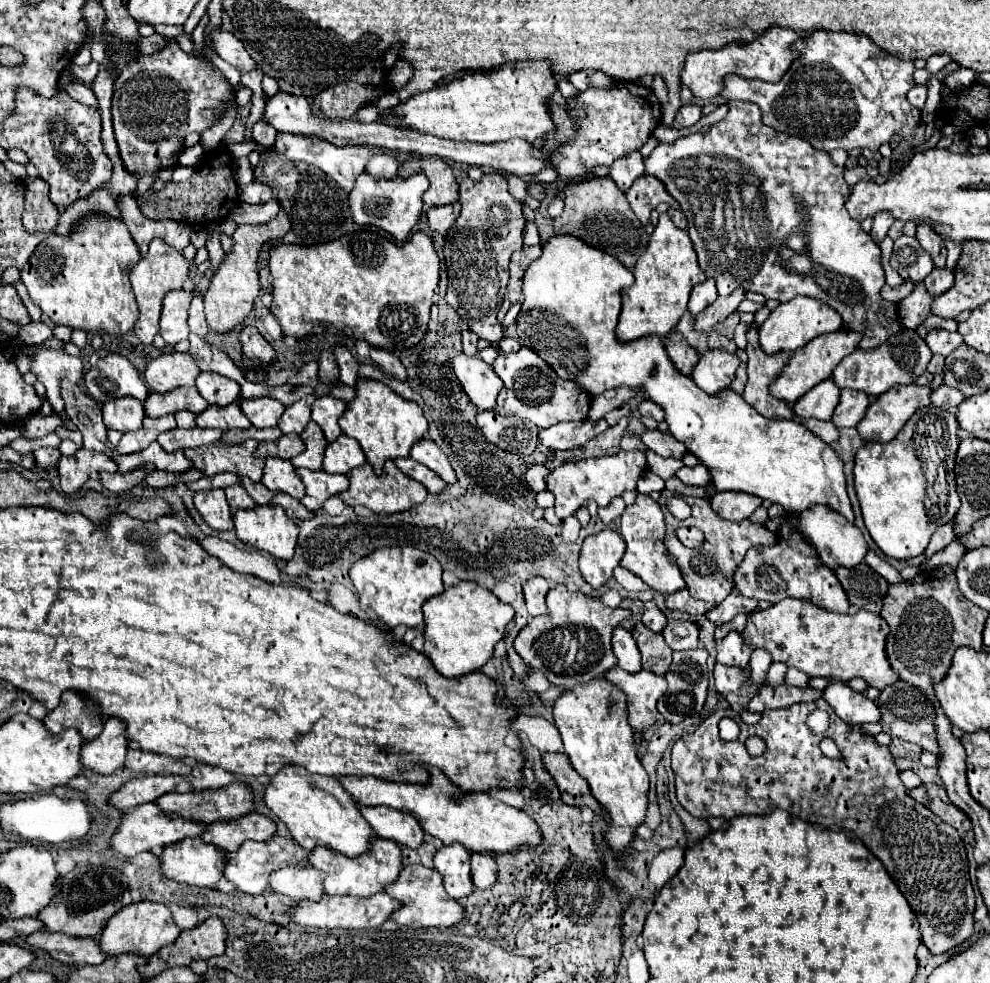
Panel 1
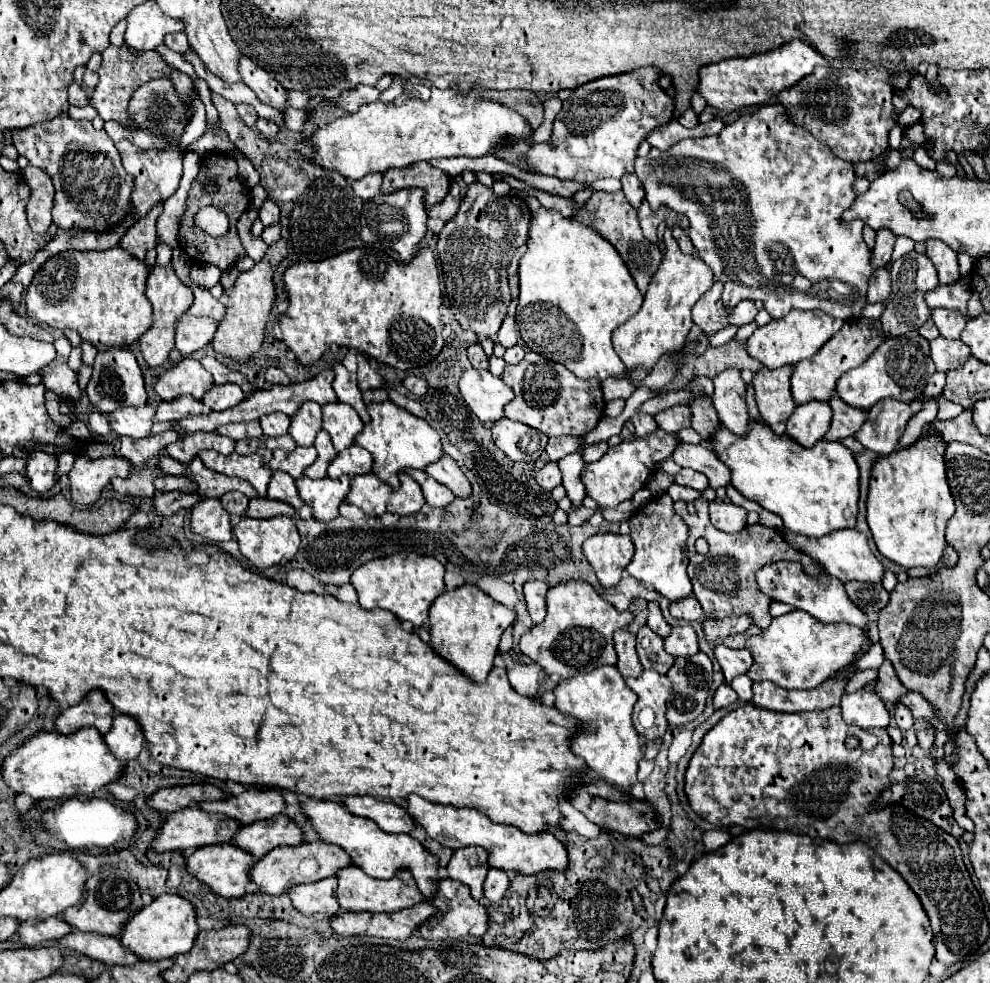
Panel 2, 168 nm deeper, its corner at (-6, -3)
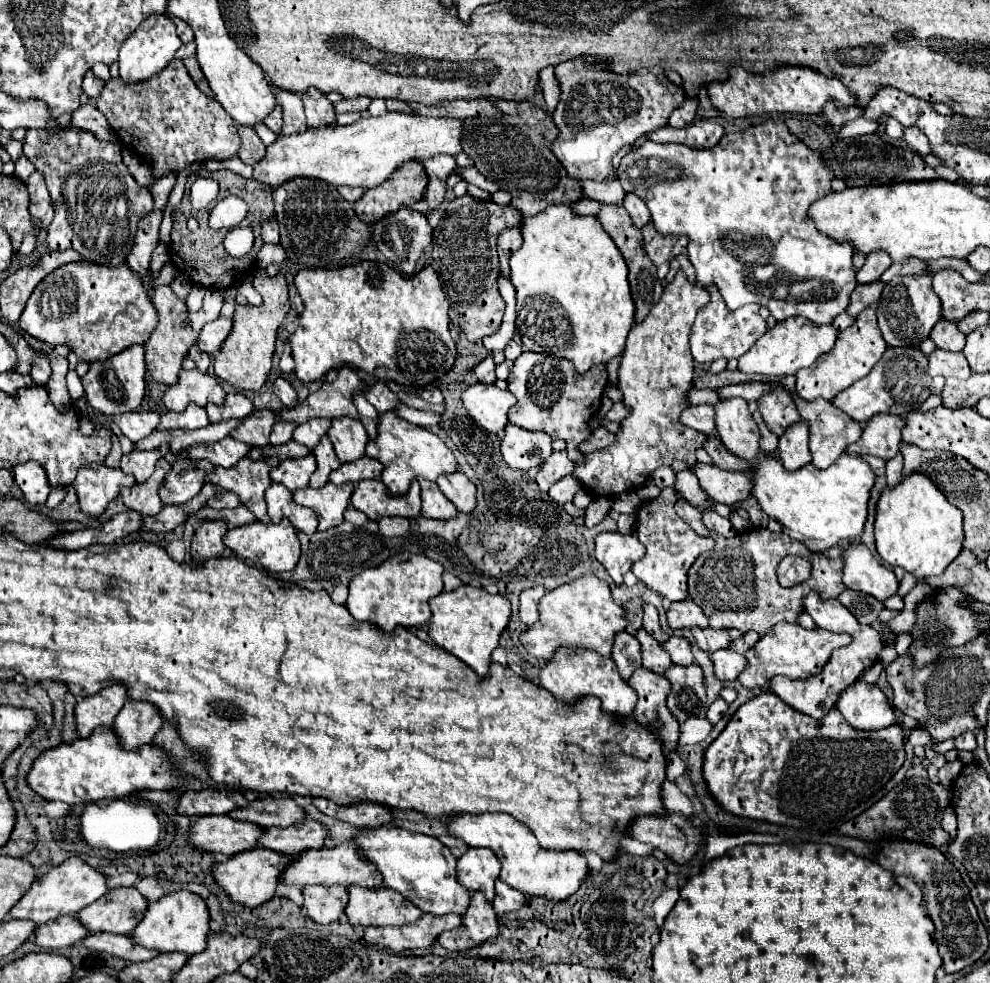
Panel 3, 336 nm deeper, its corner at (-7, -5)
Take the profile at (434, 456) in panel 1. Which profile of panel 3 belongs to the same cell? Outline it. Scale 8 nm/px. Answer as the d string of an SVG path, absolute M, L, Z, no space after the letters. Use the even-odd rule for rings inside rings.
M461 470L441 474L437 478L437 486L457 506L459 512L471 512L475 508L475 484Z

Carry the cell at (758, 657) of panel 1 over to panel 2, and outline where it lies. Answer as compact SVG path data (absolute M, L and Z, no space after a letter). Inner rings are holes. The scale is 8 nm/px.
M744 674L744 676L738 676L730 682L730 686L736 690L736 694L744 700L744 702L750 702L752 700L752 680Z

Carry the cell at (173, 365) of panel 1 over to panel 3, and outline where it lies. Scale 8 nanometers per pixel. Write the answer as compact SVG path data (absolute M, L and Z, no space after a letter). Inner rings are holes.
M197 368L193 370L181 370L179 380L167 388L163 402L169 410L181 412L187 408L189 402L195 402L197 406L205 406L209 402L223 402L225 392L219 386L219 382L211 374L203 374Z

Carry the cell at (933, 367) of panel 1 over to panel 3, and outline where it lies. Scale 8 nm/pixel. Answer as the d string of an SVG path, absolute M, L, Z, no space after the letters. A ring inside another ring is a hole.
M901 452L887 462L885 474L887 474L887 486L895 486L901 480L901 476L903 476L903 456L901 456Z

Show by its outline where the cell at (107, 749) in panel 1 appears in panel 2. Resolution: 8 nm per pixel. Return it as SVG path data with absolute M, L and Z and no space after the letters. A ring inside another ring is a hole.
M116 714L114 724L110 732L104 736L104 740L120 762L128 762L138 758L144 744L144 732L132 716Z

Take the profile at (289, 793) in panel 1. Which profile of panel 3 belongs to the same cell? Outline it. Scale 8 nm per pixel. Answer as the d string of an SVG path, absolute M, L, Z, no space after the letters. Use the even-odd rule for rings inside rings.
M379 826L379 828L363 828L359 834L351 838L363 852L363 856L375 864L381 872L387 888L397 890L405 898L409 898L415 906L429 914L463 914L469 904L469 892L457 882L455 876L455 856L445 846L427 834L413 834L397 826Z

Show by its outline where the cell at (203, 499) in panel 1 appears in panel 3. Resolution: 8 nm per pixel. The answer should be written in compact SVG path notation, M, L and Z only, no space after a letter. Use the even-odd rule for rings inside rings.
M203 520L193 534L191 554L195 562L203 562L207 558L221 556L225 550L223 536L227 532L227 522L221 520Z

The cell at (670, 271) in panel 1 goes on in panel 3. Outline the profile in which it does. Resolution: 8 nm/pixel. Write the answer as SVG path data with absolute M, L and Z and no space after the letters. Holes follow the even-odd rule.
M679 270L673 282L665 286L661 300L651 308L647 318L629 330L617 386L631 414L621 422L615 444L599 454L589 454L585 464L575 468L573 476L587 490L603 492L603 496L617 496L625 490L639 488L659 466L669 466L673 460L685 460L691 468L695 466L695 450L703 446L705 434L685 428L679 422L679 414L689 406L685 394L693 384L695 372L689 334L697 310L707 302L709 292L699 284L691 284L685 272Z

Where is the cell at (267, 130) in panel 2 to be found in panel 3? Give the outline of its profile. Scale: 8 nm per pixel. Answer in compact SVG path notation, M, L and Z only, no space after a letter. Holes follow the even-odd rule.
M275 106L273 112L265 118L265 126L273 132L281 132L281 124L283 124L283 120L281 120L281 114L279 114L279 106Z

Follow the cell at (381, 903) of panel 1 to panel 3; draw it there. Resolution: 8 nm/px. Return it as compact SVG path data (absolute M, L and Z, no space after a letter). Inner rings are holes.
M423 914L417 922L413 924L403 924L403 926L367 926L363 928L365 942L369 944L379 944L401 952L401 950L415 950L415 948L427 948L435 942L435 938L443 930L451 930L459 926L461 916L459 914Z

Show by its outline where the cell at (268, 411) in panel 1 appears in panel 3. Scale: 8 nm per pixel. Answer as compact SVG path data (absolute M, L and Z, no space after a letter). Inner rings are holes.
M285 420L275 422L273 432L271 432L271 444L279 446L279 444L289 442L289 440L291 440L291 434L293 434L293 430L295 430L295 426L297 426L295 422L285 422Z

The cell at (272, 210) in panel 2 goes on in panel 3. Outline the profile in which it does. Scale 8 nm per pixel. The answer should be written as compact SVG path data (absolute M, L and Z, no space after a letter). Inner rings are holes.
M269 218L261 224L261 238L263 238L263 242L279 244L279 226L277 226L275 218Z

